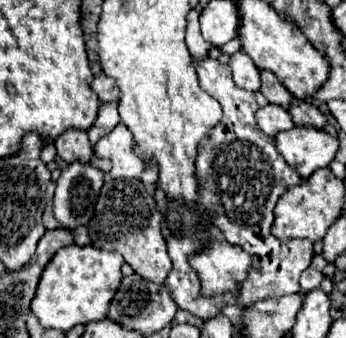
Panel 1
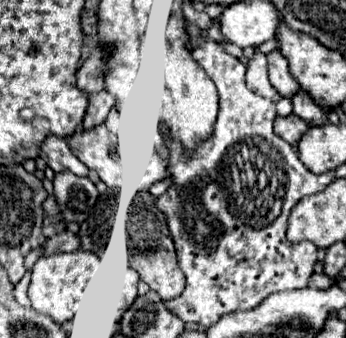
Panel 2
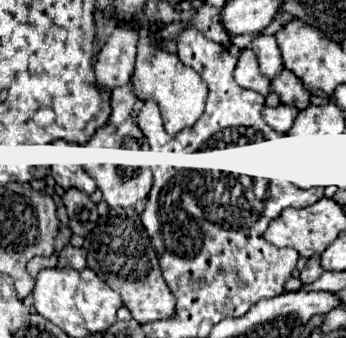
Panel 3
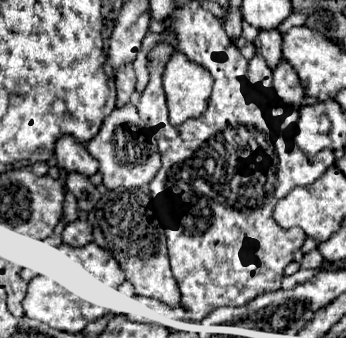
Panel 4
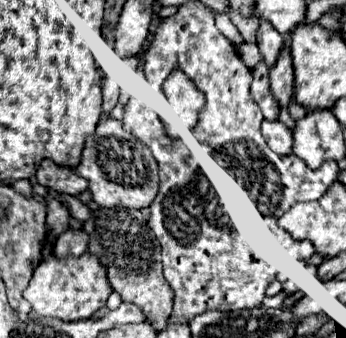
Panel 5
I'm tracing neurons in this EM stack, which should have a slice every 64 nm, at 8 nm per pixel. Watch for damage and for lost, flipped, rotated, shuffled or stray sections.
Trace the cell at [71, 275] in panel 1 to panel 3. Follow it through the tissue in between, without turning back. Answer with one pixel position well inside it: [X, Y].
[75, 302]

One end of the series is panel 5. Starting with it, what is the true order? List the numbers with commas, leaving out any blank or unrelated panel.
5, 4, 3, 2, 1

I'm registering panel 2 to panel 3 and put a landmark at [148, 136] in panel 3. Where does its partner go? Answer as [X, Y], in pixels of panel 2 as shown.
[160, 143]

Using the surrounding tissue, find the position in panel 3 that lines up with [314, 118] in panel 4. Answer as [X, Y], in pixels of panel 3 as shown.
[312, 117]

